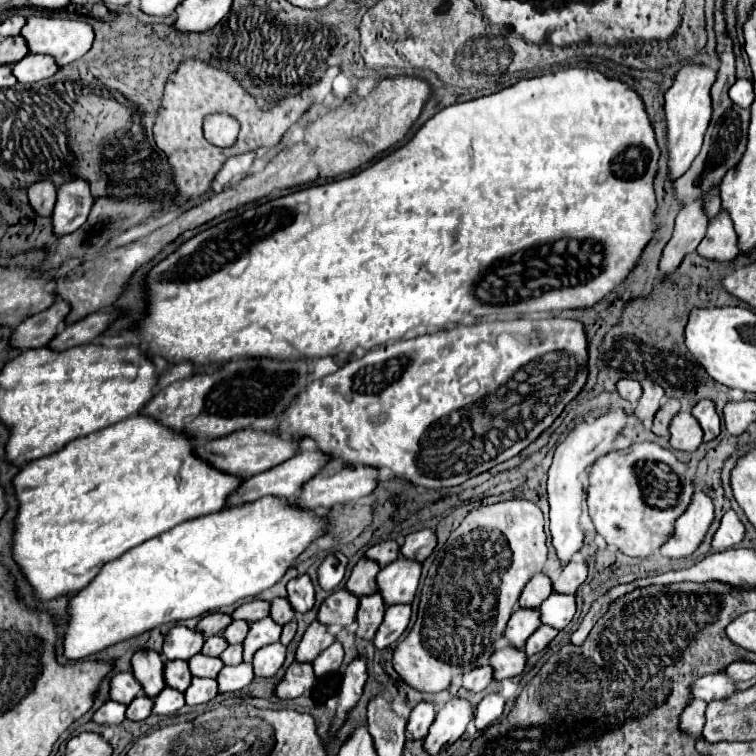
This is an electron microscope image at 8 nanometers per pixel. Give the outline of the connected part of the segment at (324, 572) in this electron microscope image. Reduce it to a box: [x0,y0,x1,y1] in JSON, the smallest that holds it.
[318,552,348,592]

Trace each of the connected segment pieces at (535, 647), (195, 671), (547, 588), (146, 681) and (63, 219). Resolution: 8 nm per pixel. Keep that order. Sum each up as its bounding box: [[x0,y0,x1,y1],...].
[[526,626,558,656],[188,652,222,678],[520,572,552,608],[132,650,166,698],[52,178,94,238]]

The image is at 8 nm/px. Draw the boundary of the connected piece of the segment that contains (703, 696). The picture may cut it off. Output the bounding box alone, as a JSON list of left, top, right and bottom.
[690,672,734,702]

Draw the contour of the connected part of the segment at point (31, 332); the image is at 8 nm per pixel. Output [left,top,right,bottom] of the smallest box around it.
[10,300,70,348]

